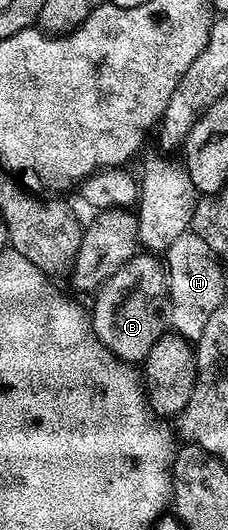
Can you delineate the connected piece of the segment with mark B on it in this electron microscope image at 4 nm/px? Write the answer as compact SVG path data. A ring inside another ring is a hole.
M136 254L106 280L94 293L95 305L90 305L91 325L97 338L115 357L132 366L142 365L153 350L153 342L169 328L167 270L164 261L155 254Z

